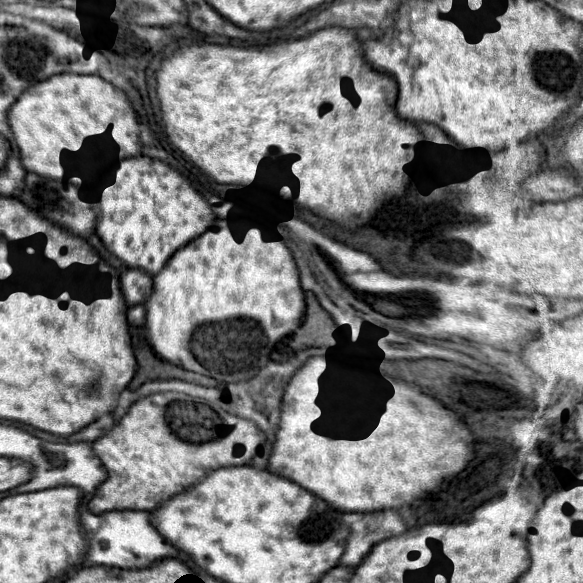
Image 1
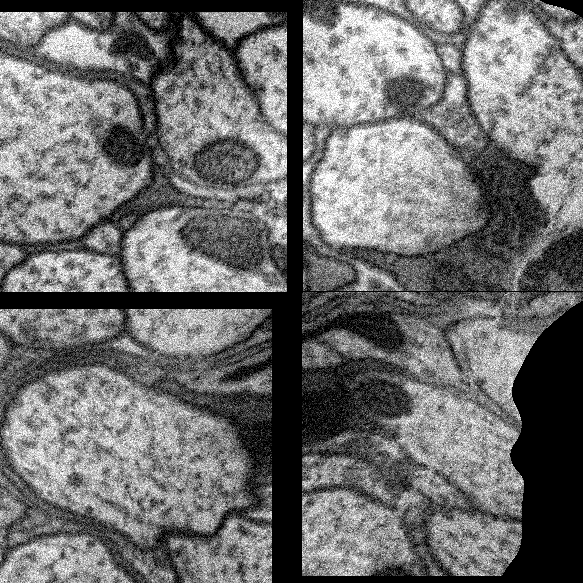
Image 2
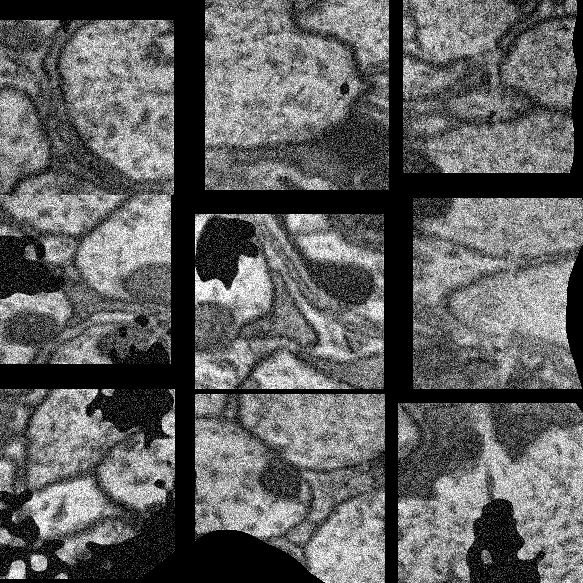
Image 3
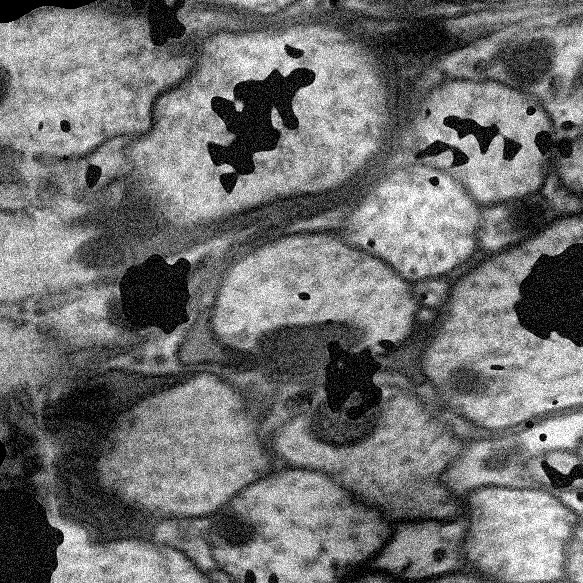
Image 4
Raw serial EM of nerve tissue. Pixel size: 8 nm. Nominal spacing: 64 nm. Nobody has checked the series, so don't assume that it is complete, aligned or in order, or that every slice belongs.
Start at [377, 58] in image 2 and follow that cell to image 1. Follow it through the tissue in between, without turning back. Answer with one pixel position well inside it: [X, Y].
[249, 529]

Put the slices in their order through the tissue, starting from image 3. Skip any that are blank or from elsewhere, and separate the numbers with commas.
3, 2, 4, 1

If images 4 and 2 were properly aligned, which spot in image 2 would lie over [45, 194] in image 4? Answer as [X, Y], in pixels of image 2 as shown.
[410, 474]

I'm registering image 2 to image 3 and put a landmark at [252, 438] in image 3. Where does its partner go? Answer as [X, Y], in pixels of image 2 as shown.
[348, 119]

